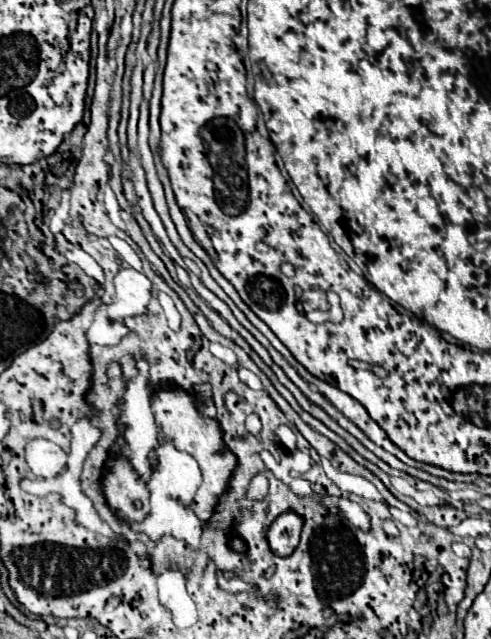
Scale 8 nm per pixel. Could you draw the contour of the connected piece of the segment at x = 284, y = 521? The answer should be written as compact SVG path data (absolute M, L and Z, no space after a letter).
M283 513L273 521L267 540L271 550L278 556L289 556L298 545L302 529L302 519L296 513Z

